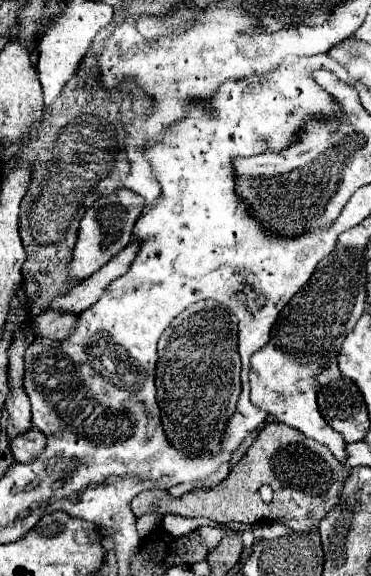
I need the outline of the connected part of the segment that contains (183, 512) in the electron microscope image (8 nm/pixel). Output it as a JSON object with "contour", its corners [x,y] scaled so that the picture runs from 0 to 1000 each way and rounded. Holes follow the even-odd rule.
{"contour":[[[720,734],[601,839],[574,849],[520,849],[488,863],[461,863],[456,852],[385,852],[353,870],[353,884],[369,898],[396,887],[429,887],[439,894],[553,898],[601,911],[687,908],[709,901],[833,925],[849,922],[876,894],[919,870],[919,849],[935,825],[941,818],[908,804],[876,773],[811,755],[811,748],[768,734]],[[704,842],[730,842],[730,873],[709,873],[698,866],[693,845]]]}

